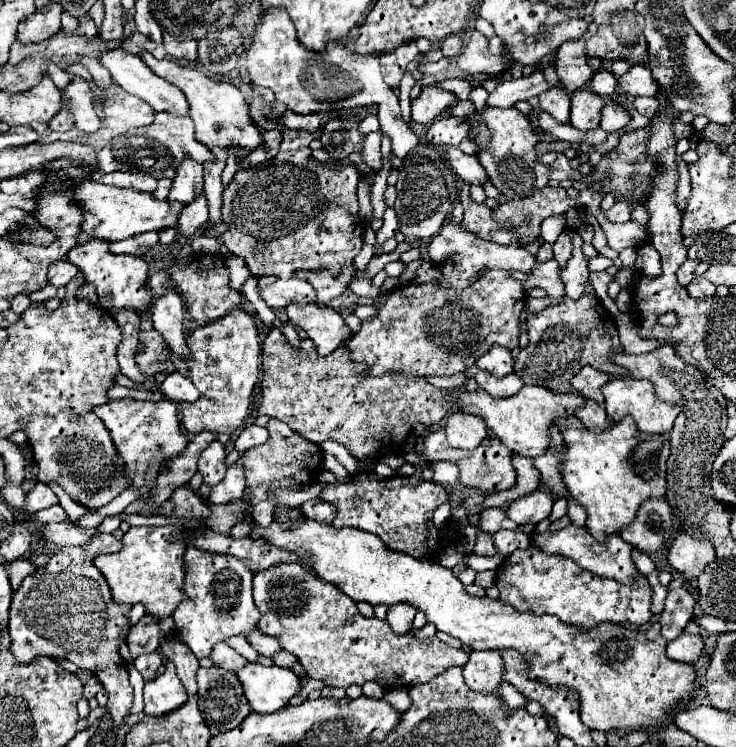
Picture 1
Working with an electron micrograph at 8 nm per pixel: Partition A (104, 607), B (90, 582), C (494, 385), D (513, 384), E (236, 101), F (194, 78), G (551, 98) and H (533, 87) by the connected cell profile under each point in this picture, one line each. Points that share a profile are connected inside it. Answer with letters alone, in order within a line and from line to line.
A B
C D
E F
G
H

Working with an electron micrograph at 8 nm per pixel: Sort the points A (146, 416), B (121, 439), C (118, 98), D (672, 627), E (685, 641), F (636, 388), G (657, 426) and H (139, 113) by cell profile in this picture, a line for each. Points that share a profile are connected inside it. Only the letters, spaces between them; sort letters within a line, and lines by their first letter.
A B
C H
D
E
F G

